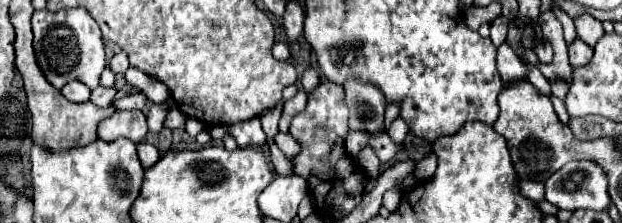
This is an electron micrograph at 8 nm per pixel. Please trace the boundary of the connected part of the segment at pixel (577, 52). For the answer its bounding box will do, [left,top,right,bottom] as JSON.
[567,38,593,66]

